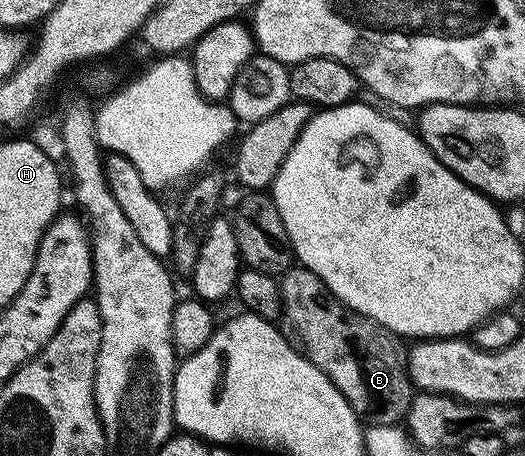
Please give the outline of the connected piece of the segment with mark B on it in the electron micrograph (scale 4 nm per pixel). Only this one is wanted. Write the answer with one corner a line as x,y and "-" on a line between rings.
302,264
292,265
282,275
279,295
283,297
283,335
340,390
355,413
376,426
402,423
411,408
413,383
407,370
408,351
399,335
343,305
330,288

